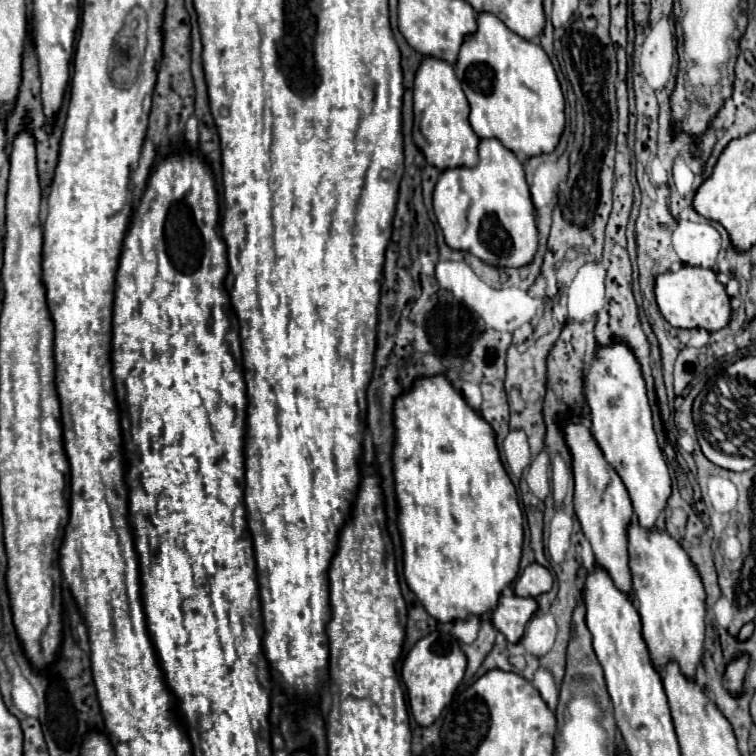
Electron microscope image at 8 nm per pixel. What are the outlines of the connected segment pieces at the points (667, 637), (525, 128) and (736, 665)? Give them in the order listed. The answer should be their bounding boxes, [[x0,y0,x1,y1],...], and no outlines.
[[627,522,705,678],[455,12,565,158],[725,656,749,696]]

